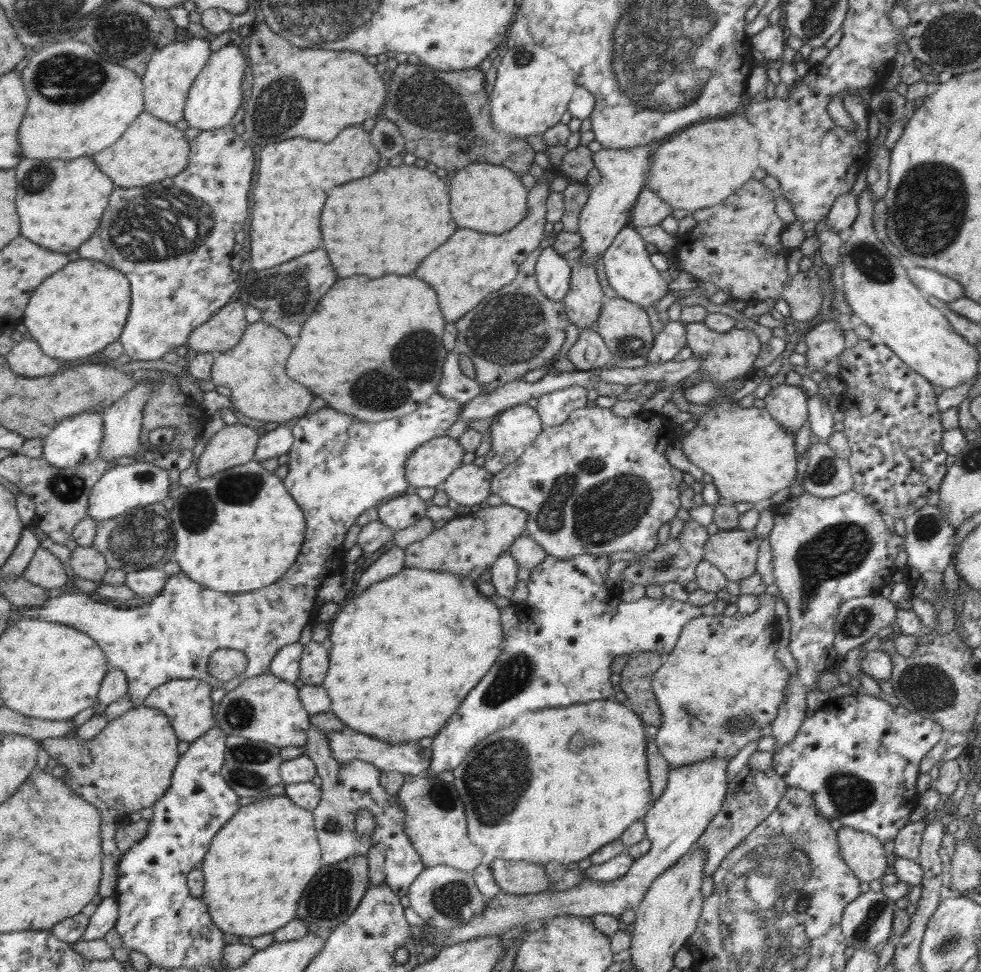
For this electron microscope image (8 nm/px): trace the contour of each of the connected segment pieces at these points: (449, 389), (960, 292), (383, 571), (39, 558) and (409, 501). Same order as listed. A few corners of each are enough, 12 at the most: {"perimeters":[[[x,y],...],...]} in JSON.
{"perimeters":[[[447,351],[438,393],[461,403],[481,394],[460,369],[459,352]],[[907,270],[912,284],[925,296],[944,302],[964,298],[961,282],[935,270]],[[397,544],[362,573],[356,586],[368,588],[405,568]],[[43,547],[22,576],[42,588],[70,583],[60,559]],[[415,494],[377,506],[379,521],[395,532],[426,517]]]}

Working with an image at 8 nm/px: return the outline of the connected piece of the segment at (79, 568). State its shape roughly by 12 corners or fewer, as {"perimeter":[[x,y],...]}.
{"perimeter":[[77,546],[70,568],[80,578],[100,583],[109,566],[95,548]]}

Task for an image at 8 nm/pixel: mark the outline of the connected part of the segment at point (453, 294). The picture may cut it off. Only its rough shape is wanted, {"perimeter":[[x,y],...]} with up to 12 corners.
{"perimeter":[[544,174],[496,236],[460,228],[416,276],[446,322],[512,283],[545,238]]}

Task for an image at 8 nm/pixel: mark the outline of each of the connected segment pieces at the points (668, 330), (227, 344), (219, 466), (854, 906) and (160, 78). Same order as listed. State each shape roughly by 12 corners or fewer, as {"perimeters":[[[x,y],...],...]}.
{"perimeters":[[[669,321],[653,340],[648,363],[672,360],[686,344],[685,323]],[[228,303],[192,330],[190,353],[236,346],[249,325],[245,306]],[[250,425],[216,432],[198,458],[198,478],[252,461]],[[869,890],[844,908],[840,926],[855,950],[892,937],[895,902]],[[194,36],[156,50],[141,78],[144,111],[184,119],[210,55]]]}

